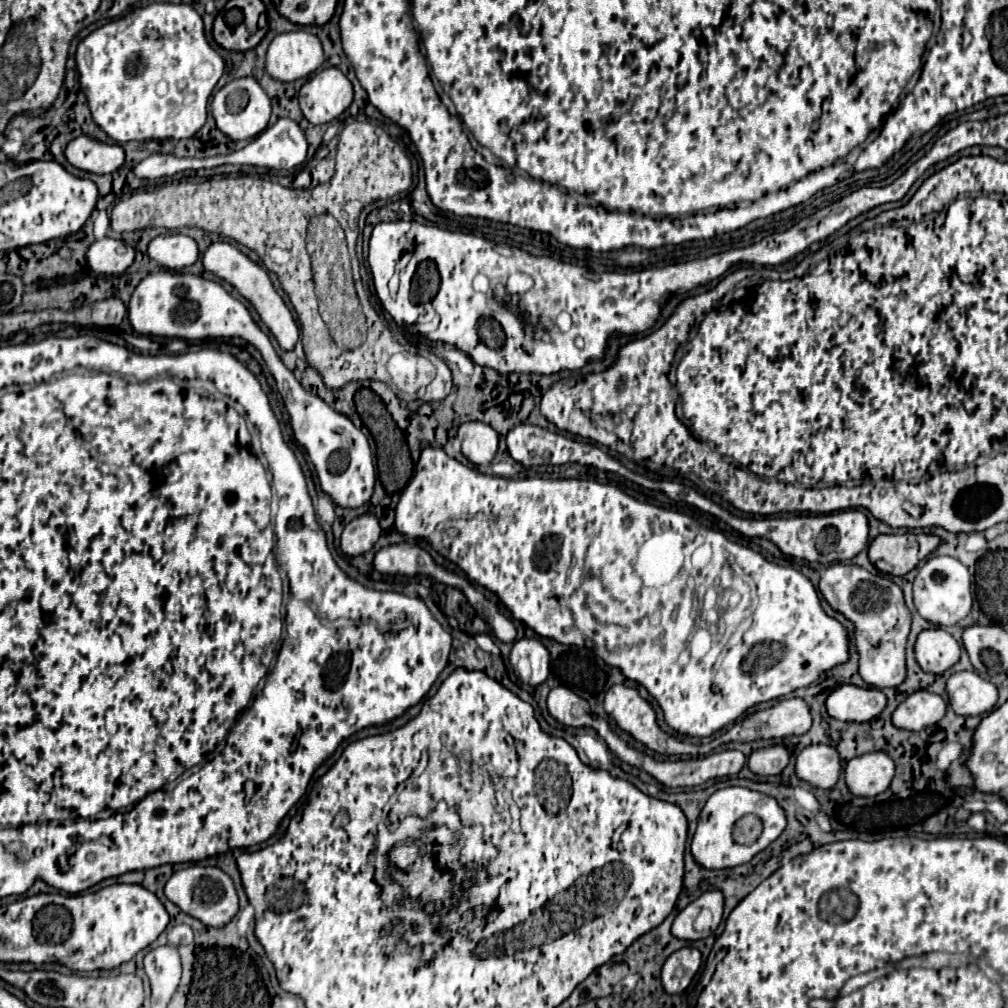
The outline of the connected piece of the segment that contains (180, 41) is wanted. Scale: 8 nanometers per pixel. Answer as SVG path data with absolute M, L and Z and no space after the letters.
M152 3L134 9L100 29L92 31L78 43L76 71L80 89L88 99L92 121L114 141L146 139L188 139L206 123L206 105L212 89L224 73L222 57L204 37L202 17L190 5Z

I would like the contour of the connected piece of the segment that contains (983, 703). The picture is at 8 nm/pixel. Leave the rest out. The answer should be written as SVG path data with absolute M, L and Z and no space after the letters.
M962 671L948 679L948 699L956 715L976 717L994 709L998 701L998 689L990 681L984 681L974 671Z

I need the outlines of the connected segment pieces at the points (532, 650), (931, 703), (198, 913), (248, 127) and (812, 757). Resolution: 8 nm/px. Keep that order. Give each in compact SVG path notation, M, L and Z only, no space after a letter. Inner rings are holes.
M524 637L514 643L512 653L510 653L510 665L516 673L516 677L520 677L524 683L528 683L532 687L538 687L546 681L546 677L550 673L550 655L548 655L548 649L540 643L540 639ZM520 661L528 663L526 673L520 671Z
M916 691L908 695L892 715L892 723L898 729L922 731L936 725L946 713L946 701L930 691Z
M190 865L186 869L176 871L166 887L164 887L166 897L178 905L184 913L200 919L208 927L224 927L234 919L238 913L238 895L234 889L232 879L218 867L200 867L200 865Z
M242 77L242 79L232 79L226 83L214 97L212 97L212 115L216 119L218 129L228 135L234 141L240 139L252 139L258 133L262 133L268 125L270 119L270 99L266 91L258 85L254 77Z
M810 745L798 753L796 775L818 789L832 789L840 777L840 757L830 745Z

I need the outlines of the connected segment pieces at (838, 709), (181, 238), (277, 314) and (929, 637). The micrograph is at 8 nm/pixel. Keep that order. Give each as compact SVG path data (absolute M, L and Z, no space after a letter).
M842 685L834 689L826 699L830 717L838 721L864 723L874 719L886 707L886 695L880 689Z
M166 233L158 235L148 245L148 257L154 259L164 269L184 269L196 263L198 245L194 239L182 233Z
M212 243L206 253L202 255L202 263L204 263L204 269L212 275L216 275L218 279L224 279L226 283L230 283L242 297L246 297L250 301L250 305L256 309L256 313L260 315L262 323L270 329L270 333L276 337L278 345L284 349L284 351L290 351L294 349L300 333L298 333L298 325L290 313L290 309L284 305L282 297L274 291L272 287L272 281L268 277L268 273L256 265L252 259L248 259L242 251L238 251L234 245L230 243Z
M940 627L926 629L918 635L914 645L916 661L926 673L940 675L954 667L960 659L960 645Z

